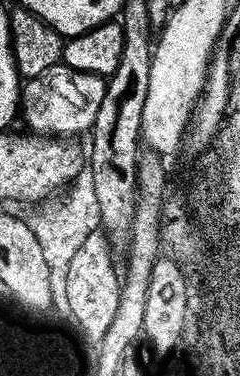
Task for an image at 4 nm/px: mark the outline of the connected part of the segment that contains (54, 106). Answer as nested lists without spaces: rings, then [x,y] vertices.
[[[59,62],[56,67],[41,73],[41,77],[26,80],[21,87],[21,119],[28,123],[30,130],[37,135],[48,137],[79,137],[82,133],[90,132],[101,106],[101,99],[105,95],[107,84],[104,76],[81,73],[77,69]]]

